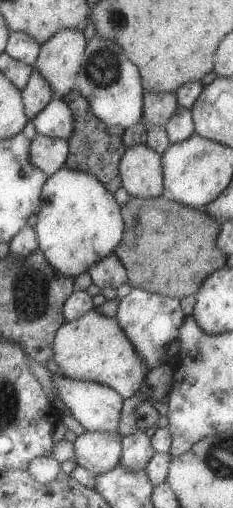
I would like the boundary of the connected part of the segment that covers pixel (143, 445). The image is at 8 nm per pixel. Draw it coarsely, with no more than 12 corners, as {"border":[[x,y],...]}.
{"border":[[150,432],[120,438],[119,464],[143,471],[155,454]]}

